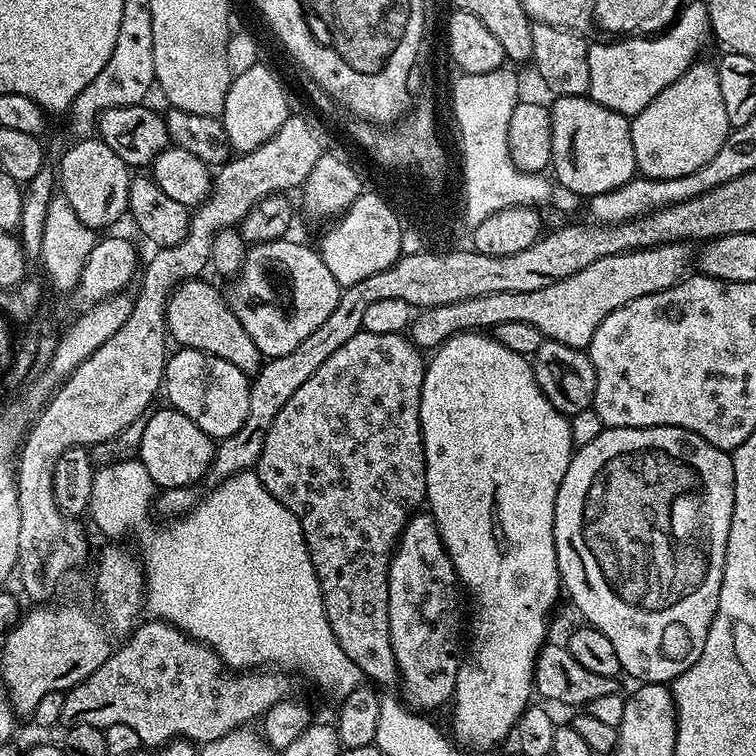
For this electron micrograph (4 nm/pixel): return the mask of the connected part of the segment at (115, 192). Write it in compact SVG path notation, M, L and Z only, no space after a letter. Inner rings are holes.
M99 138L79 140L72 142L72 145L64 152L64 157L60 160L60 188L63 198L66 202L70 202L72 207L72 215L78 217L82 222L86 222L86 226L103 230L111 224L116 224L120 219L125 219L128 211L128 191L130 190L130 165L122 162L122 158L118 158L118 154L114 154L114 150L110 150L110 146L106 146L103 140Z

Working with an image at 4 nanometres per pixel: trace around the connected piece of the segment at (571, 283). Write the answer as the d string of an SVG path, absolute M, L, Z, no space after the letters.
M684 242L639 248L598 258L592 265L586 266L586 270L578 270L578 274L570 274L570 278L542 286L542 290L526 290L522 294L486 294L426 308L413 315L410 339L417 348L432 350L457 332L495 330L502 322L530 322L547 339L587 349L594 338L594 330L602 326L602 318L606 318L606 314L614 314L618 306L626 306L626 302L634 302L634 298L672 288L685 279L690 272L688 267L694 264L694 252L688 248L691 247Z

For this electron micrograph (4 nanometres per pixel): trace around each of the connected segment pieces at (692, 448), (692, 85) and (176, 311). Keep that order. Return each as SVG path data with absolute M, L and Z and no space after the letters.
M658 426L657 428L605 428L602 434L598 434L598 438L579 445L573 451L572 461L566 470L566 478L562 478L562 486L558 486L558 498L554 506L554 514L556 515L554 518L554 546L556 547L560 583L563 591L566 593L566 596L572 599L573 606L588 619L585 621L602 634L606 634L606 638L610 638L610 643L614 646L614 654L618 654L618 662L620 663L623 675L625 677L627 675L633 676L636 682L667 685L669 682L678 679L686 670L690 670L690 666L694 666L694 662L698 662L698 658L706 646L706 634L710 634L710 626L714 622L714 614L718 610L718 598L722 590L722 574L726 566L726 542L730 538L730 522L734 514L734 466L732 465L731 455L725 449L714 447L710 442L706 442L706 438L702 438L685 428L675 428L674 426Z
M716 64L690 65L682 78L670 82L650 106L631 117L630 123L634 158L641 177L682 178L682 174L694 174L698 166L706 166L722 150L722 142L726 142L732 128L730 118L726 118L722 89L718 87Z
M204 278L187 280L172 289L164 311L164 322L168 325L169 337L181 348L213 352L218 358L226 358L230 366L238 366L238 370L242 370L249 378L255 376L260 368L262 357L258 346L254 346L254 338L242 330L242 322L238 322L232 313L225 293L207 284Z

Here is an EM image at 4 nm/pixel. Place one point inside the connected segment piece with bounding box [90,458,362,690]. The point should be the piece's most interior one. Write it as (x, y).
(235, 572)

